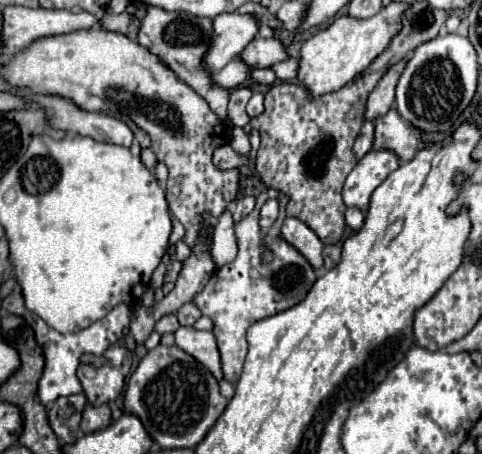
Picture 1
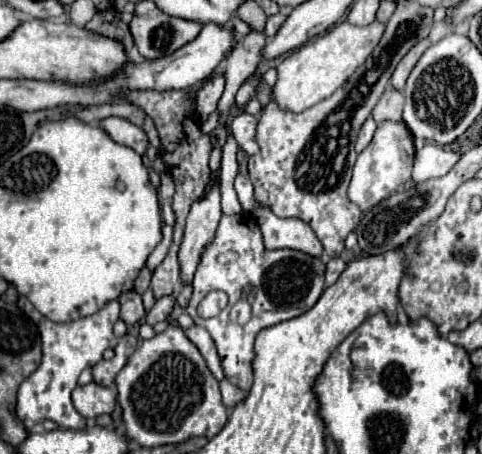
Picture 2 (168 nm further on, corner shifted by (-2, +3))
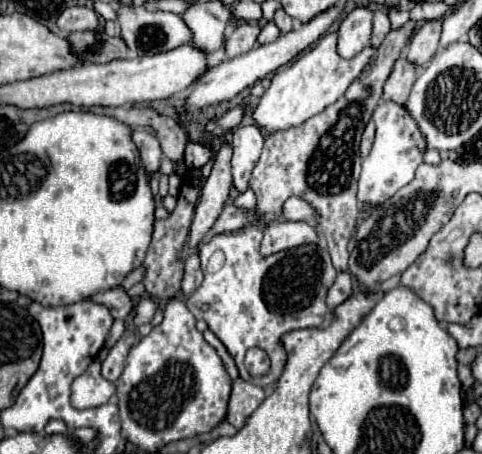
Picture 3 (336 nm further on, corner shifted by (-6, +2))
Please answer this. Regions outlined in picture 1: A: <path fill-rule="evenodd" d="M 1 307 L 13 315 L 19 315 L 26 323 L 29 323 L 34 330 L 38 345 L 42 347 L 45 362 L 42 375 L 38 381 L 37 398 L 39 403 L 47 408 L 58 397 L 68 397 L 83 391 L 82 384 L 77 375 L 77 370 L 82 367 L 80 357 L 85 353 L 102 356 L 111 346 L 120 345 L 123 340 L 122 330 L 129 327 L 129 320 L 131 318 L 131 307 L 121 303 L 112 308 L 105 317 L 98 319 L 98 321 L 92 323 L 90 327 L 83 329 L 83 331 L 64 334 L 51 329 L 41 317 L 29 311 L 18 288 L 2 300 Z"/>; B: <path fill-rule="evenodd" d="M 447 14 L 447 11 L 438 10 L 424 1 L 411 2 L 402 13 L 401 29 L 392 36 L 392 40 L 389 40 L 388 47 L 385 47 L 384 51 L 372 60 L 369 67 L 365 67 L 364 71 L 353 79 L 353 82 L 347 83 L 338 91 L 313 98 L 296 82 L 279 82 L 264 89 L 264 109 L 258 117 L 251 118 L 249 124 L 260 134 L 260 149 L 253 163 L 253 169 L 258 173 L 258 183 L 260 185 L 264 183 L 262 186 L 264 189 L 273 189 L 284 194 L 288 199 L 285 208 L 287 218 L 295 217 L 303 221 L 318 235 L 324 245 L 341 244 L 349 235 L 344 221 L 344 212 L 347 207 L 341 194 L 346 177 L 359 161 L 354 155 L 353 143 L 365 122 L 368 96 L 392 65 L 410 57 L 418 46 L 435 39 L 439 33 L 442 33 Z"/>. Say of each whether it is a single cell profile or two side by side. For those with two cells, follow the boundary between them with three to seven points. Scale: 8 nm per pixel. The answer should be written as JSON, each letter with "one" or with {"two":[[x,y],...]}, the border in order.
{"A":"one","B":"one"}

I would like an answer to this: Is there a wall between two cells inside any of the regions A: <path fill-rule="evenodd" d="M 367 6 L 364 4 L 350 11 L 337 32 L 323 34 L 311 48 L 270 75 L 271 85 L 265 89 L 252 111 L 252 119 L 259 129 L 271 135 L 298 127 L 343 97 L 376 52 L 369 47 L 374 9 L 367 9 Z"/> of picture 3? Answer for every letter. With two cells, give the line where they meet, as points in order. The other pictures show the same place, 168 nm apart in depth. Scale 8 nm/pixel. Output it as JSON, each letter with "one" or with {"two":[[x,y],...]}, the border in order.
{"A":{"two":[[337,31],[336,51],[343,58],[353,57],[366,45],[368,46]]}}

